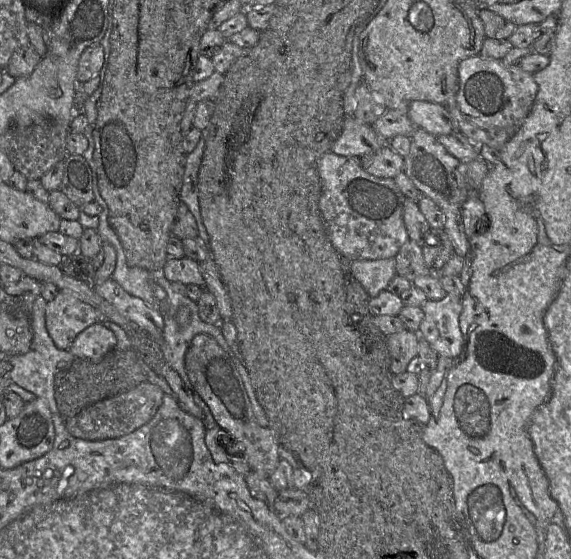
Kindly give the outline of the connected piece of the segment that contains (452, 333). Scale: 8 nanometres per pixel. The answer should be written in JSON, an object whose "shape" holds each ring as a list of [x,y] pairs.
{"shape":[[[447,294],[442,300],[428,299],[421,307],[424,318],[421,322],[418,335],[425,339],[439,357],[455,358],[463,350],[464,338],[459,326],[459,317],[462,311],[461,297]]]}

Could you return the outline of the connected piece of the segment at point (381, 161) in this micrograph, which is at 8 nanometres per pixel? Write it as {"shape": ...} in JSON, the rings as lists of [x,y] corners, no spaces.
{"shape":[[[384,145],[375,153],[360,156],[360,163],[366,172],[374,176],[393,179],[403,172],[404,160],[388,145]]]}

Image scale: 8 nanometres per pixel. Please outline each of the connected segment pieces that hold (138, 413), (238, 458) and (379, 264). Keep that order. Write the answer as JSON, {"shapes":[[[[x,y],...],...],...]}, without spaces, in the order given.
{"shapes":[[[[143,382],[122,394],[86,407],[66,421],[66,428],[73,437],[83,440],[100,441],[120,438],[148,423],[162,404],[163,395],[159,386]]],[[[220,426],[206,428],[205,444],[215,463],[231,466],[242,476],[251,470],[236,443]]],[[[395,257],[352,261],[350,269],[371,298],[387,290],[390,281],[397,275]]]]}

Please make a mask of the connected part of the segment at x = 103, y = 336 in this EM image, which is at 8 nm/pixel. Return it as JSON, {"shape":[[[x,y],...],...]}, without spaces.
{"shape":[[[102,323],[93,324],[77,335],[68,349],[78,359],[98,360],[115,349],[116,336]]]}

